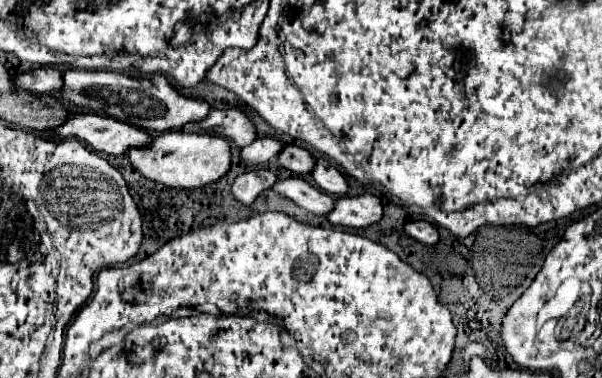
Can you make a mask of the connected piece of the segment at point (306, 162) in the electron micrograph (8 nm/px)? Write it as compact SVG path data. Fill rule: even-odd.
M285 145L283 153L279 155L279 163L297 175L311 173L315 167L315 159L303 147L297 145Z

